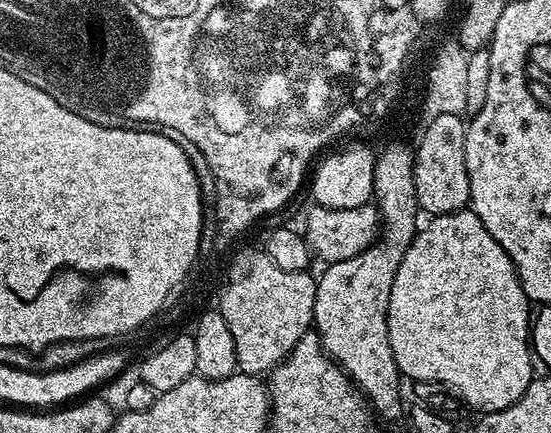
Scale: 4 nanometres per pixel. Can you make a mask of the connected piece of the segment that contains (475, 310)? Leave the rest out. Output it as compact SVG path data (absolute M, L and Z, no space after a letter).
M471 208L452 210L450 214L438 214L428 219L429 223L418 229L413 238L411 248L403 256L403 264L399 264L399 272L395 272L395 284L391 284L391 300L389 301L389 315L387 328L391 340L391 352L395 356L395 364L402 375L413 378L414 383L432 382L440 384L456 392L466 407L474 406L477 412L492 412L502 410L515 404L527 392L532 384L535 371L533 355L529 352L529 328L531 325L531 303L521 286L521 277L517 275L517 267L513 265L511 256L497 243L495 236L487 232L483 220Z

